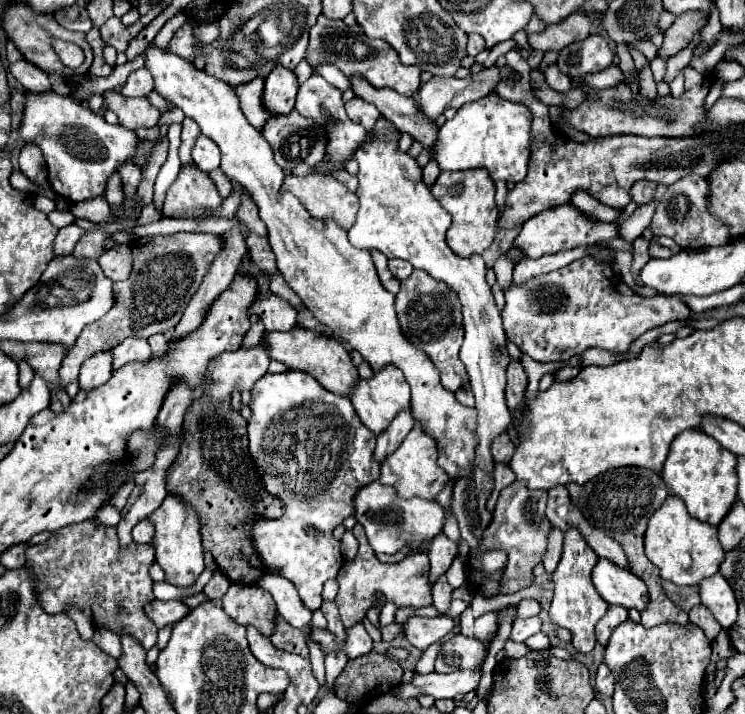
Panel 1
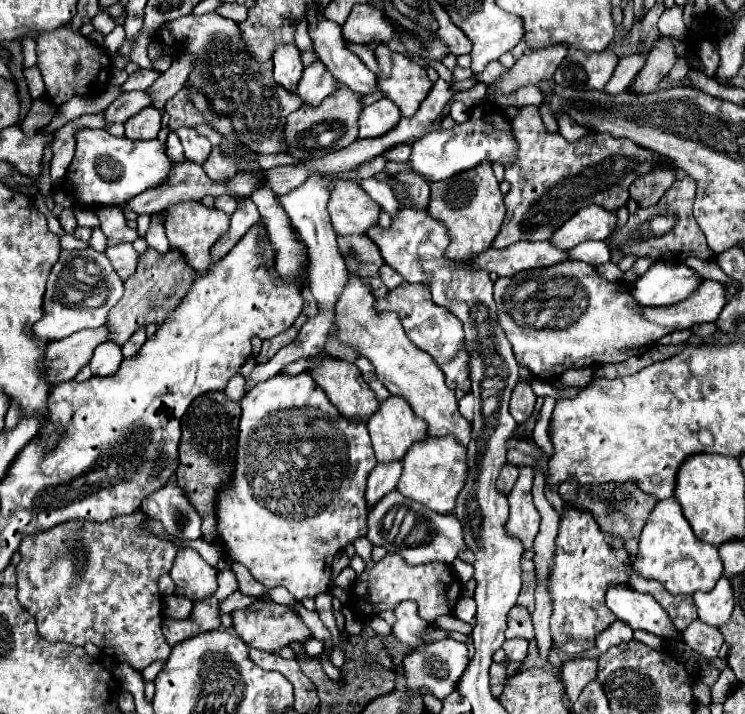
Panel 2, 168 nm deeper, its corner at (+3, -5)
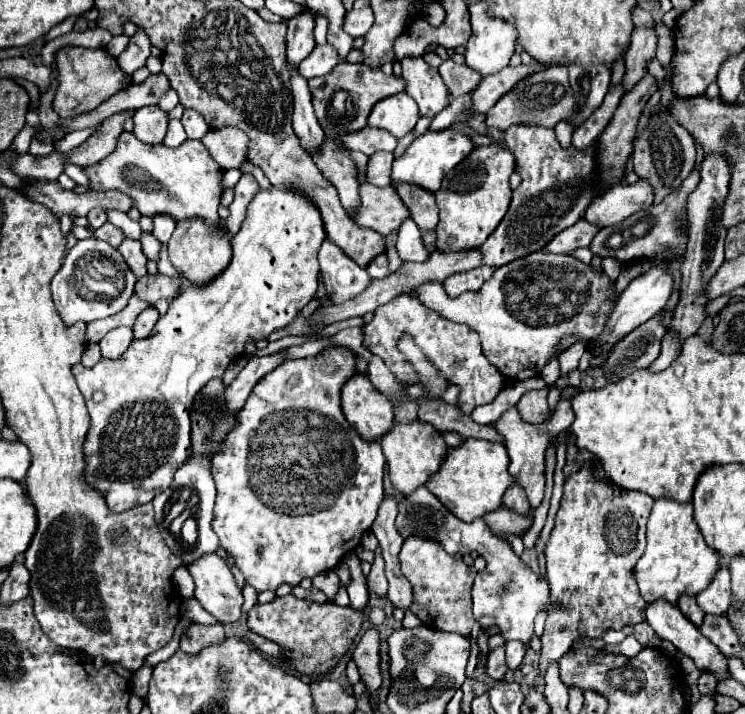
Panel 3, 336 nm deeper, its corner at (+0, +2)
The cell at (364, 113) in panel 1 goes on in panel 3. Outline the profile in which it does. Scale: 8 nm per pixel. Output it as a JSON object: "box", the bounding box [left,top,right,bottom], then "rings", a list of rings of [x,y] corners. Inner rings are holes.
{"box":[369,92,419,138],"rings":[[[405,92],[383,98],[373,106],[369,114],[369,126],[387,130],[397,138],[403,138],[407,132],[411,132],[417,120],[419,120],[417,104]]]}

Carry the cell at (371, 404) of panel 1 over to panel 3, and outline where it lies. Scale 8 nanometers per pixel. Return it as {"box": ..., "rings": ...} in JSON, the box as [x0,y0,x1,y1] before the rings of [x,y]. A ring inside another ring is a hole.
{"box":[381,420,447,496],"rings":[[[413,420],[409,424],[395,422],[395,426],[389,432],[385,432],[385,436],[381,436],[381,446],[387,458],[391,482],[395,490],[403,496],[411,494],[417,486],[423,486],[427,482],[429,474],[433,474],[441,466],[441,458],[447,450],[443,436],[433,428],[433,424],[423,420]]]}

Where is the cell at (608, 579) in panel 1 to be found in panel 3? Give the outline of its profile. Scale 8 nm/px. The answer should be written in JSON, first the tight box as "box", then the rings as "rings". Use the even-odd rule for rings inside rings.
{"box":[645,598,727,678],"rings":[[[663,598],[657,602],[651,602],[645,606],[645,622],[655,630],[655,634],[659,638],[665,638],[669,642],[673,642],[683,654],[687,654],[689,658],[693,658],[693,662],[697,664],[697,668],[701,670],[709,670],[713,672],[717,678],[723,678],[723,674],[727,672],[727,660],[725,656],[719,652],[719,648],[715,644],[711,644],[705,636],[701,636],[701,632],[681,614],[681,610],[677,606],[673,606],[671,602],[665,602]]]}

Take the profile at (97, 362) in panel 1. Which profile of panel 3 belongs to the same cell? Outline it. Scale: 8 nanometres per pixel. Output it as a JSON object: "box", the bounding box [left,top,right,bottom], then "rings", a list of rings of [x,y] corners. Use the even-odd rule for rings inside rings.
{"box":[99,328,133,360],"rings":[[[115,328],[101,338],[101,342],[99,342],[101,356],[109,358],[109,360],[115,360],[129,348],[131,342],[133,342],[131,328]]]}

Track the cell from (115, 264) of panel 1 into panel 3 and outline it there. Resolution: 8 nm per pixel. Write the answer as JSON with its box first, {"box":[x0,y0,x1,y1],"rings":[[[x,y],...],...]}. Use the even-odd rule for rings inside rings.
{"box":[119,238,147,278],"rings":[[[125,238],[125,240],[121,242],[121,246],[119,246],[119,252],[123,254],[125,262],[129,264],[131,272],[133,272],[137,278],[147,274],[147,268],[145,268],[147,258],[145,258],[145,254],[143,254],[143,250],[141,250],[139,240],[129,240],[129,238]]]}

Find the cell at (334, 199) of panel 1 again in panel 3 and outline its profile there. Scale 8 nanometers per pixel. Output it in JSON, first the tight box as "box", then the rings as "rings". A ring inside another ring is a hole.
{"box":[351,182,409,236],"rings":[[[369,182],[359,184],[359,206],[351,212],[351,220],[357,226],[377,230],[387,236],[399,230],[399,224],[409,216],[409,210],[397,196],[393,186],[377,188]]]}

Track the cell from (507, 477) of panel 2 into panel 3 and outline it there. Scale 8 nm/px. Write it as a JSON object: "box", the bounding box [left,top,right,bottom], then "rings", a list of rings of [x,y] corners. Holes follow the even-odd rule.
{"box":[503,482,531,516],"rings":[[[517,482],[513,486],[509,486],[509,490],[505,490],[503,504],[507,508],[519,512],[519,514],[525,514],[525,516],[531,514],[531,508],[529,508],[529,502],[527,502],[527,496],[525,496],[525,490]]]}

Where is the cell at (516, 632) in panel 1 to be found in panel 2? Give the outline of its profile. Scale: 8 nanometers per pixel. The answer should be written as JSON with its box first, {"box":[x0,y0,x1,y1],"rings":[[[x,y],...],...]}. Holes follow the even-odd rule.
{"box":[502,639,528,663],"rings":[[[508,639],[508,641],[504,641],[502,649],[506,651],[506,659],[508,659],[508,663],[524,661],[526,651],[528,651],[528,641],[524,641],[524,639]]]}

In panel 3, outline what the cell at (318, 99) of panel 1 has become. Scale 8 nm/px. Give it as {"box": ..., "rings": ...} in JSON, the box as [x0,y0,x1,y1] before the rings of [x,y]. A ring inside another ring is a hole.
{"box":[299,44,339,80],"rings":[[[323,44],[323,46],[315,46],[315,50],[309,54],[309,58],[305,58],[301,64],[299,64],[299,74],[309,80],[309,78],[317,78],[317,76],[325,76],[329,74],[337,64],[339,64],[339,56],[337,52]]]}

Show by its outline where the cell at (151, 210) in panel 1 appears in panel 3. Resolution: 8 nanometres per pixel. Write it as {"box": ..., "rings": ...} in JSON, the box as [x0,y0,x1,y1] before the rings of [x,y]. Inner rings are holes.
{"box":[95,222,125,248],"rings":[[[107,222],[107,224],[103,224],[103,226],[95,232],[95,238],[101,238],[101,240],[113,244],[113,248],[119,248],[119,244],[125,240],[125,234],[123,234],[121,228],[117,228],[117,226],[113,226],[113,224]]]}

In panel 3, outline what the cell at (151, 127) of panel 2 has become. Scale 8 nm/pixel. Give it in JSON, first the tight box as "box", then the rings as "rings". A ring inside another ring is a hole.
{"box":[133,106,167,144],"rings":[[[145,106],[135,110],[133,134],[147,144],[161,144],[167,132],[167,112],[159,106]]]}

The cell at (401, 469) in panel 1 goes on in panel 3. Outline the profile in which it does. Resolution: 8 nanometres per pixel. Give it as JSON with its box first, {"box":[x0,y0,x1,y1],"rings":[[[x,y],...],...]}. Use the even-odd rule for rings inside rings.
{"box":[425,438,515,522],"rings":[[[467,438],[461,446],[449,448],[439,470],[429,476],[429,482],[425,482],[425,488],[441,500],[457,518],[463,522],[471,522],[479,518],[485,512],[491,512],[501,506],[503,492],[509,484],[515,482],[515,478],[507,472],[509,456],[503,444]]]}

